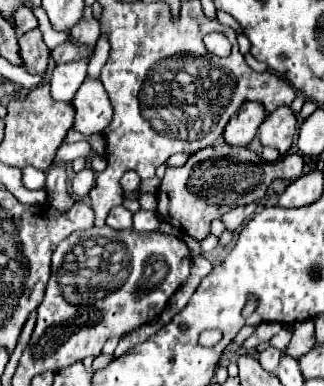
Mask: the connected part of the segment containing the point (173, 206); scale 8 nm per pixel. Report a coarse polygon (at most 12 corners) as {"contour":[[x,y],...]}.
{"contour":[[250,148],[198,150],[166,170],[158,216],[192,238],[276,178],[300,154],[268,164]]}

